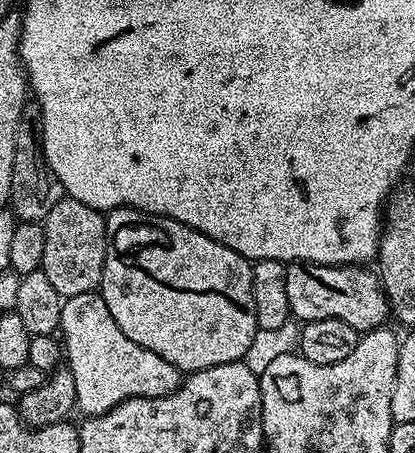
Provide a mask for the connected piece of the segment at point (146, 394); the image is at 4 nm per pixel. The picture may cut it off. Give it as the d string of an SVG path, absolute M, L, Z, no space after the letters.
M99 293L79 294L65 301L60 317L59 333L62 335L62 346L66 351L66 368L76 381L76 410L84 416L105 414L126 398L153 398L166 396L176 389L182 381L181 371L171 366L166 360L157 358L154 352L141 350L138 344L130 340L114 324L114 316L106 308Z

